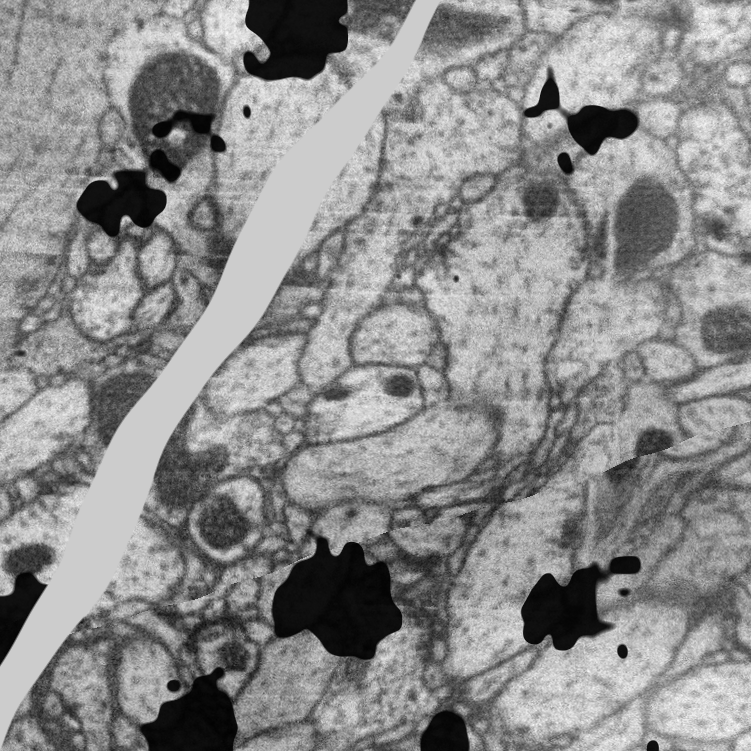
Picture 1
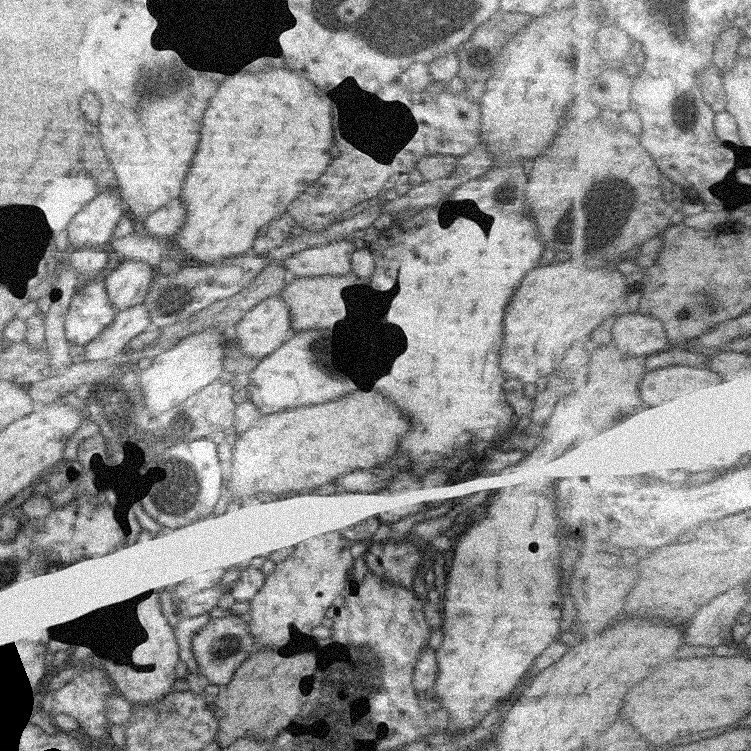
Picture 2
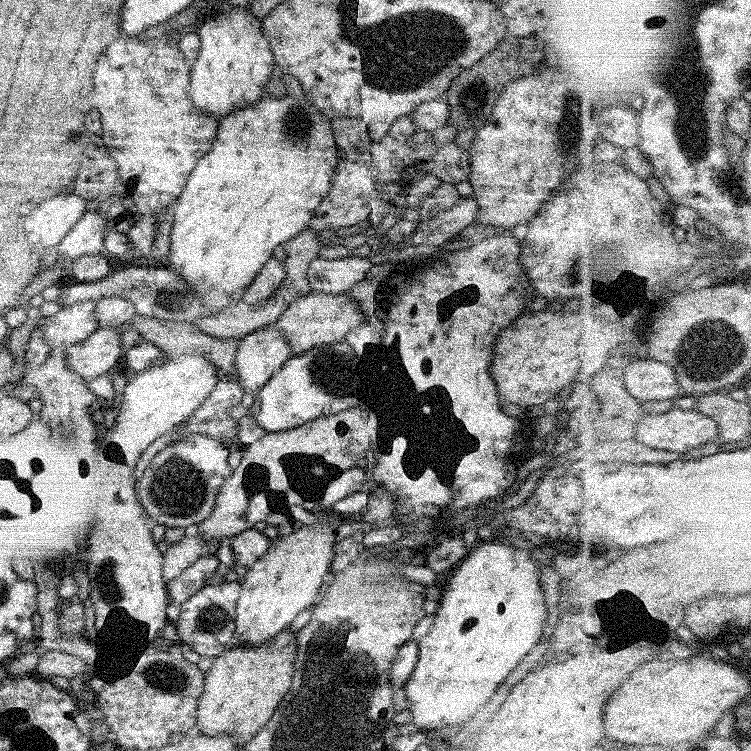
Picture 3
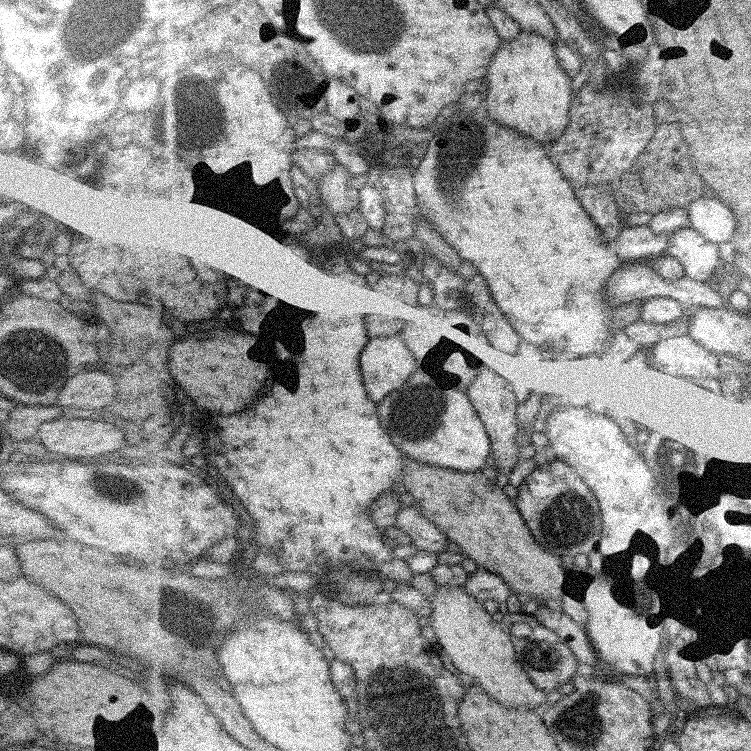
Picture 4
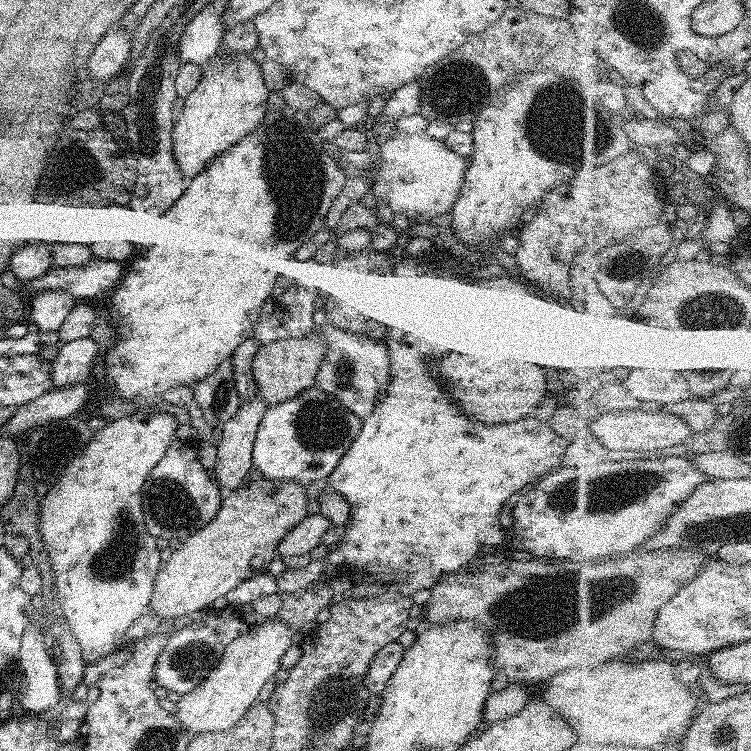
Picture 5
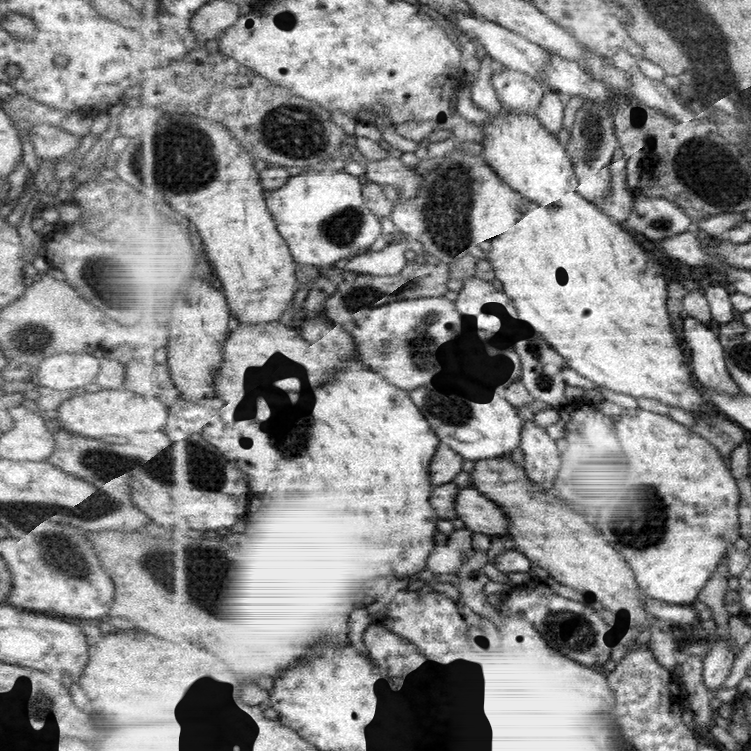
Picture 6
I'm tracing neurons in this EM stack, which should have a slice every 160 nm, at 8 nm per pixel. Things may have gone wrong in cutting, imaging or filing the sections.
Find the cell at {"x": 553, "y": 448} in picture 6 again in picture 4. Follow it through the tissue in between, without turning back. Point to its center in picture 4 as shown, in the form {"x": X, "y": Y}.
{"x": 493, "y": 396}

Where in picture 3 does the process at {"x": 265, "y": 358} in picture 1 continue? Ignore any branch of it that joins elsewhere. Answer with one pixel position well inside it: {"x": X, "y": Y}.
{"x": 129, "y": 601}

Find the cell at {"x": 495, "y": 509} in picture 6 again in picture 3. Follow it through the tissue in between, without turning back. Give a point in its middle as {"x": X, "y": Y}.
{"x": 349, "y": 481}

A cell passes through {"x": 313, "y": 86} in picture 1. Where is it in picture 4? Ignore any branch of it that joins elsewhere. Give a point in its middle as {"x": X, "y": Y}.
{"x": 495, "y": 199}

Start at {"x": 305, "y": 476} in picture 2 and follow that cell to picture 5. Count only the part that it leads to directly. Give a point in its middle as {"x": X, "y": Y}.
{"x": 241, "y": 541}

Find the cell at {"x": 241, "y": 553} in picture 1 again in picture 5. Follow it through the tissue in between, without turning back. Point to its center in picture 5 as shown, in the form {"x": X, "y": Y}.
{"x": 179, "y": 495}

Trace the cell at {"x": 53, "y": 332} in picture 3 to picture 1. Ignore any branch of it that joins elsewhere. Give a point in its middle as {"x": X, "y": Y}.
{"x": 101, "y": 305}

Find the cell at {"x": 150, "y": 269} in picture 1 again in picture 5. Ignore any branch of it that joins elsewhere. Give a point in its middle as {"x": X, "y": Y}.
{"x": 72, "y": 367}

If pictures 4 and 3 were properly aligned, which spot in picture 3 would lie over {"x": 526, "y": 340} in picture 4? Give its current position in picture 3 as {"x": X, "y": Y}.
{"x": 228, "y": 333}

